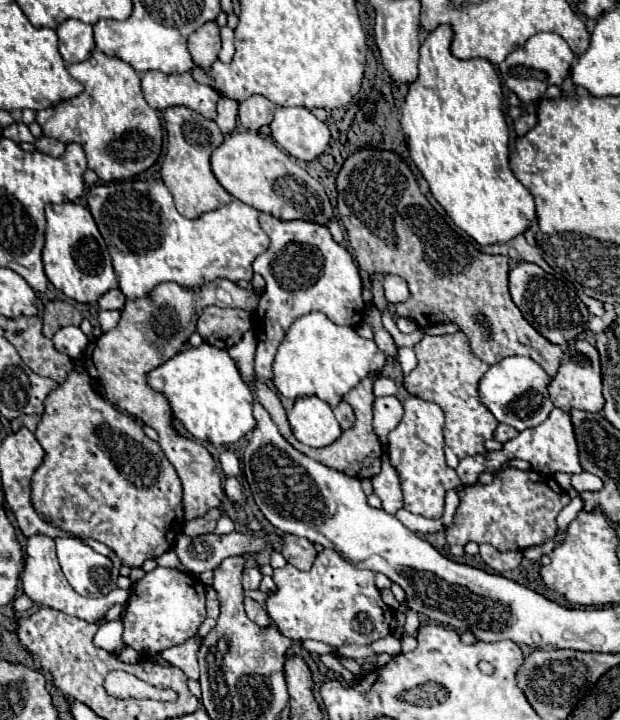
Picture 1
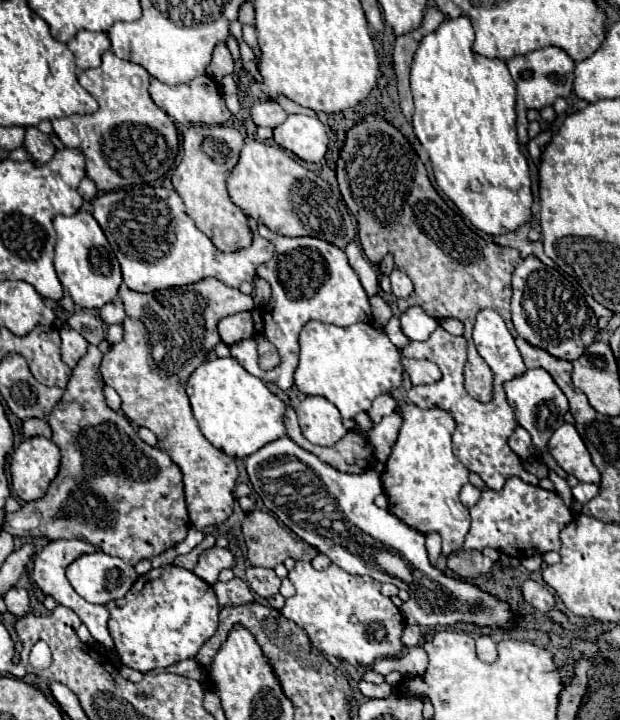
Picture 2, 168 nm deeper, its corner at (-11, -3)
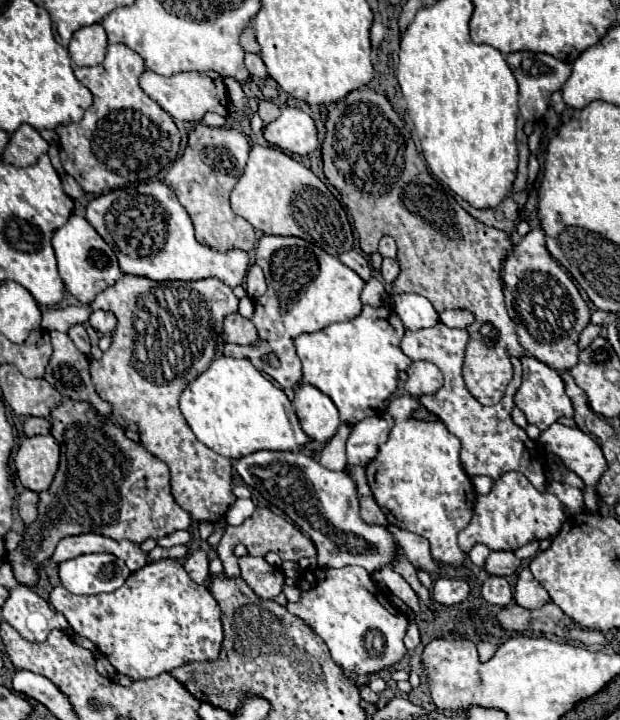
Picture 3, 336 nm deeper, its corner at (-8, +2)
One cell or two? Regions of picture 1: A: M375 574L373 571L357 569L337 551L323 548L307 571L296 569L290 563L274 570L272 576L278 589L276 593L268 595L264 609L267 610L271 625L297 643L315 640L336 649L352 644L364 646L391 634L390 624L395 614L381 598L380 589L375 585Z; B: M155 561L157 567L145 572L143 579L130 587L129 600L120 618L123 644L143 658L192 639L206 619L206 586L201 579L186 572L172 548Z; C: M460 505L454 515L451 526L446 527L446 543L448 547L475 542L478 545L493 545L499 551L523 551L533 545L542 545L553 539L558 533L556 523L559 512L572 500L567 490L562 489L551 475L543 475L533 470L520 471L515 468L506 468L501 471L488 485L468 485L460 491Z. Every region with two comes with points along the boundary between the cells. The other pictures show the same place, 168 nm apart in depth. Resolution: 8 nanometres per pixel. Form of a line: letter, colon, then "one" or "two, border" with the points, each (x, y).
A: one
B: two, border (157, 566), (177, 568), (185, 572)
C: one

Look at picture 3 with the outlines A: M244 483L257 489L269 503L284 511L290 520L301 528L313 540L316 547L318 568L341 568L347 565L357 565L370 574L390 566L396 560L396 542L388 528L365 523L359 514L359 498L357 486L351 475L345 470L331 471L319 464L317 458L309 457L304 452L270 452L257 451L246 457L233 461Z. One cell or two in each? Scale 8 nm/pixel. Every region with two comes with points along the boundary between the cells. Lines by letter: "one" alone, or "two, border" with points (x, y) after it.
A: one

